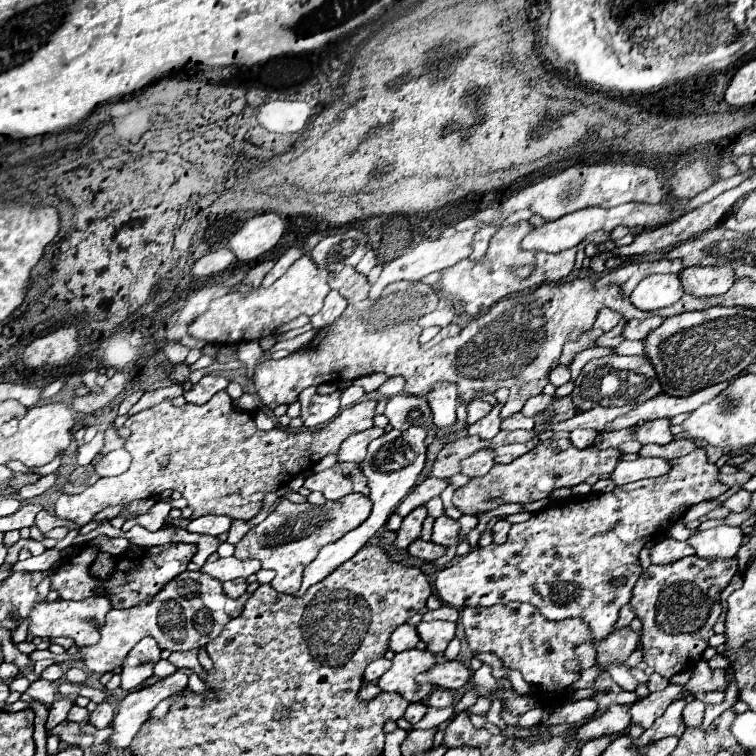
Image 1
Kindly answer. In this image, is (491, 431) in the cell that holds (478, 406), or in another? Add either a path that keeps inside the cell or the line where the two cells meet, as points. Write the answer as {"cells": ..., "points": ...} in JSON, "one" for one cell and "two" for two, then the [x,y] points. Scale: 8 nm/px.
{"cells":"two","points":[[469,425],[477,422],[480,418],[484,418],[493,407]]}

